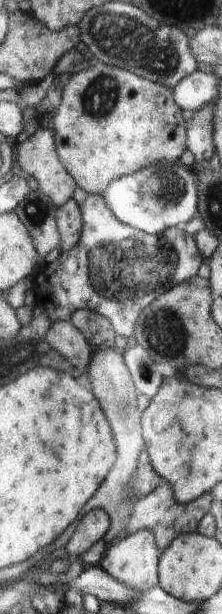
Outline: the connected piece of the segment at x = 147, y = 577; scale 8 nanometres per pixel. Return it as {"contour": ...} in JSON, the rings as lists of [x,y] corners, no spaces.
{"contour":[[[143,530],[131,535],[122,535],[117,541],[108,545],[106,552],[99,566],[117,583],[123,583],[125,587],[138,592],[151,590],[151,587],[157,585],[157,559],[161,551],[157,549],[153,532]]]}

